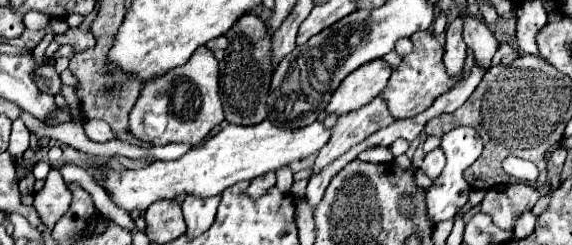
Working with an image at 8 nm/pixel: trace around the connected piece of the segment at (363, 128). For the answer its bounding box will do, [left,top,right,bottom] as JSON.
[313,96,395,176]

